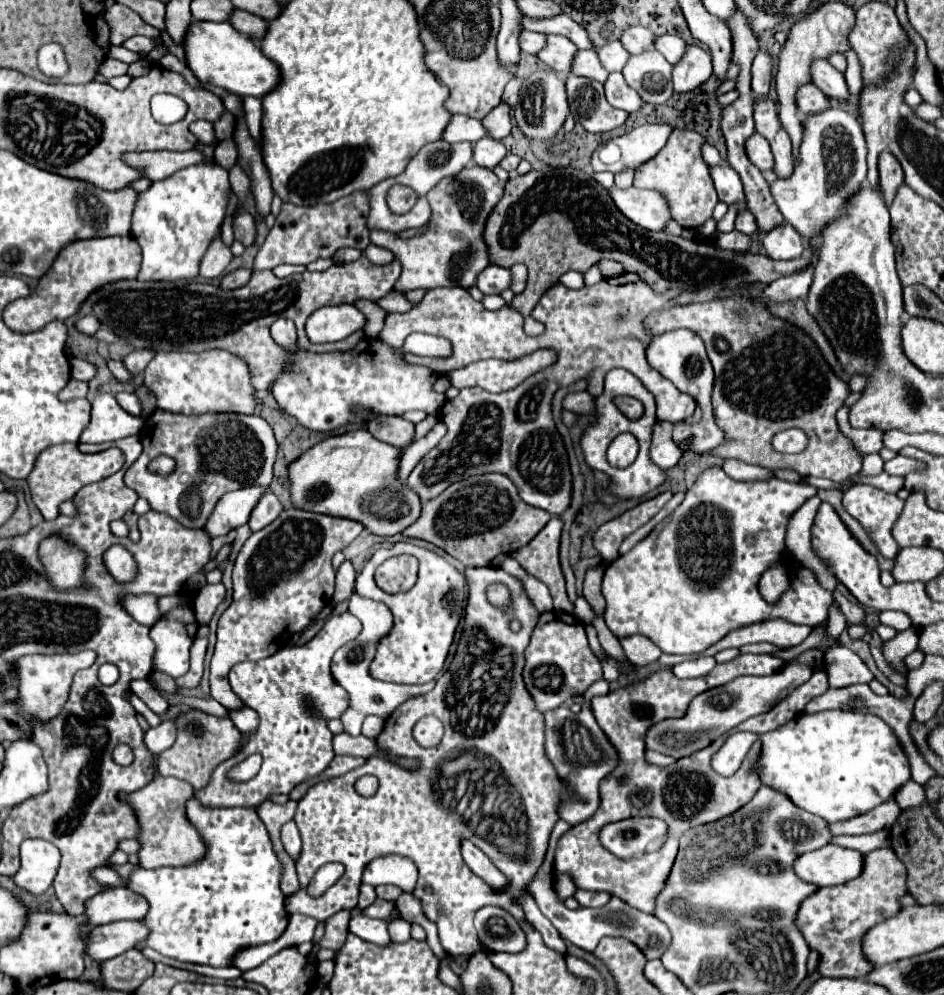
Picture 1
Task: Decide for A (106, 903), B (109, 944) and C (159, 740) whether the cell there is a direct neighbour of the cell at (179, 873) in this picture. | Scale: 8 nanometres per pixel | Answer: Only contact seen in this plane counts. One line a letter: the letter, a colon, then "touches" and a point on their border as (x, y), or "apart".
A: touches (141, 896)
B: touches (145, 935)
C: apart

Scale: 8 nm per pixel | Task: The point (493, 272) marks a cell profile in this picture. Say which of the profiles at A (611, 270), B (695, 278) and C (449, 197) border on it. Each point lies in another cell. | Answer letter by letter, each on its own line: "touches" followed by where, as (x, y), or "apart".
A: apart
B: touches (498, 266)
C: touches (479, 273)

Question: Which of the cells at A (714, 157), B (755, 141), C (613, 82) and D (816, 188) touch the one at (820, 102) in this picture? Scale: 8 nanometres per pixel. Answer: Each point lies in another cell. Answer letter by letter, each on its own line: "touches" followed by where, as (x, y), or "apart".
A: apart
B: apart
C: apart
D: touches (816, 112)

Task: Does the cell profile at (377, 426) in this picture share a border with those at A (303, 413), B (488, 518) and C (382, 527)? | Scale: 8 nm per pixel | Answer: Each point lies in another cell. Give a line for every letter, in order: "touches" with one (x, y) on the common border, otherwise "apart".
A: touches (388, 415)
B: apart
C: touches (379, 439)

